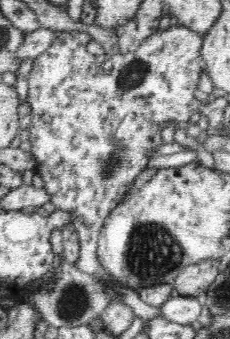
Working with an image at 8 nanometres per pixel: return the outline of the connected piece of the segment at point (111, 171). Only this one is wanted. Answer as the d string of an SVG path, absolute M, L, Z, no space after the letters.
M174 21L167 30L156 28L134 53L104 53L98 57L87 51L90 40L86 32L56 32L51 45L33 60L25 100L32 115L28 128L29 141L32 154L37 160L36 172L42 177L43 187L51 196L51 200L44 204L44 210L52 213L58 208L71 214L71 222L77 230L81 249L75 267L98 279L103 278L123 303L130 306L135 316L147 323L161 315L160 306L146 304L137 289L122 287L112 281L112 277L98 260L98 238L104 221L128 194L138 174L148 166L152 158L160 154L159 148L163 146L160 135L162 126L170 122L186 124L195 119L197 110L209 102L196 95L199 77L206 68L206 61L201 55L203 35Z

